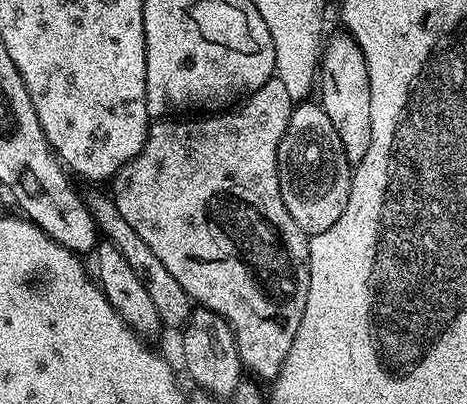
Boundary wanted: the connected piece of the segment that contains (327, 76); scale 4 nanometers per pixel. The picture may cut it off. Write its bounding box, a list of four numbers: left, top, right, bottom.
[318,31,370,167]

